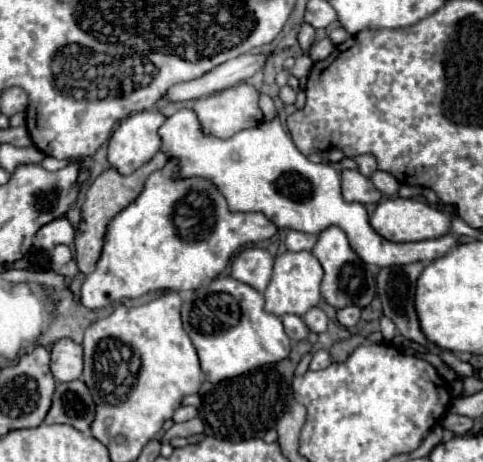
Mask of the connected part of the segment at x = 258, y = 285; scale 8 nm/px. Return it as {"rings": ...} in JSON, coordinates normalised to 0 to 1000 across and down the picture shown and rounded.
{"rings":[[[509,537],[480,567],[480,602],[547,632],[563,597],[567,554],[547,537]]]}

